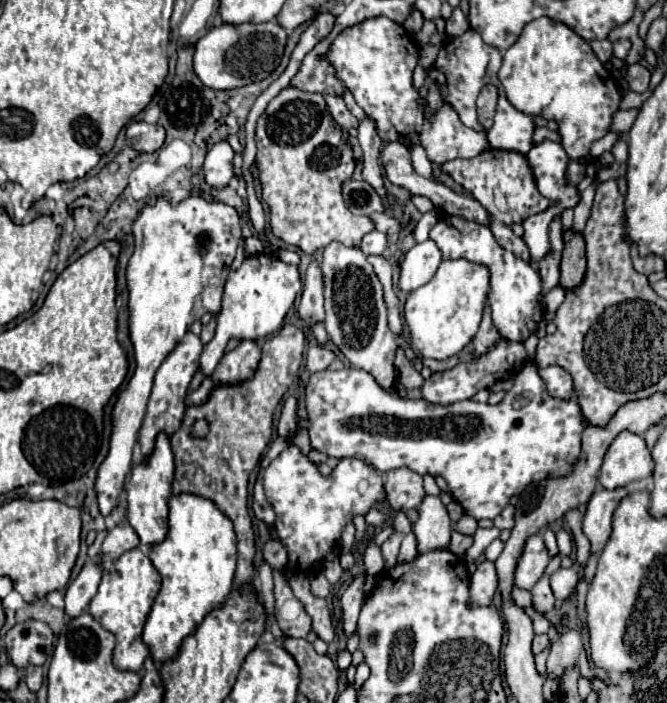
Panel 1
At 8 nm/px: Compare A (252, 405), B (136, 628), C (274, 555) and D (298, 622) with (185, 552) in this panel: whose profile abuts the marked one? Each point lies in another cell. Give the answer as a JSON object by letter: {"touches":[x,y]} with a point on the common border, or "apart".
{"A":{"touches":[225,514]},"B":{"touches":[153,600]},"C":"apart","D":"apart"}

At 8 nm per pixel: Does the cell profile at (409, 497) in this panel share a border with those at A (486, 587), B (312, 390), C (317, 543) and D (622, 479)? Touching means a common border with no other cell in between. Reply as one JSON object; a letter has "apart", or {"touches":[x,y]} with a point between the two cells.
{"A":"apart","B":{"touches":[407,468]},"C":{"touches":[383,487]},"D":"apart"}

